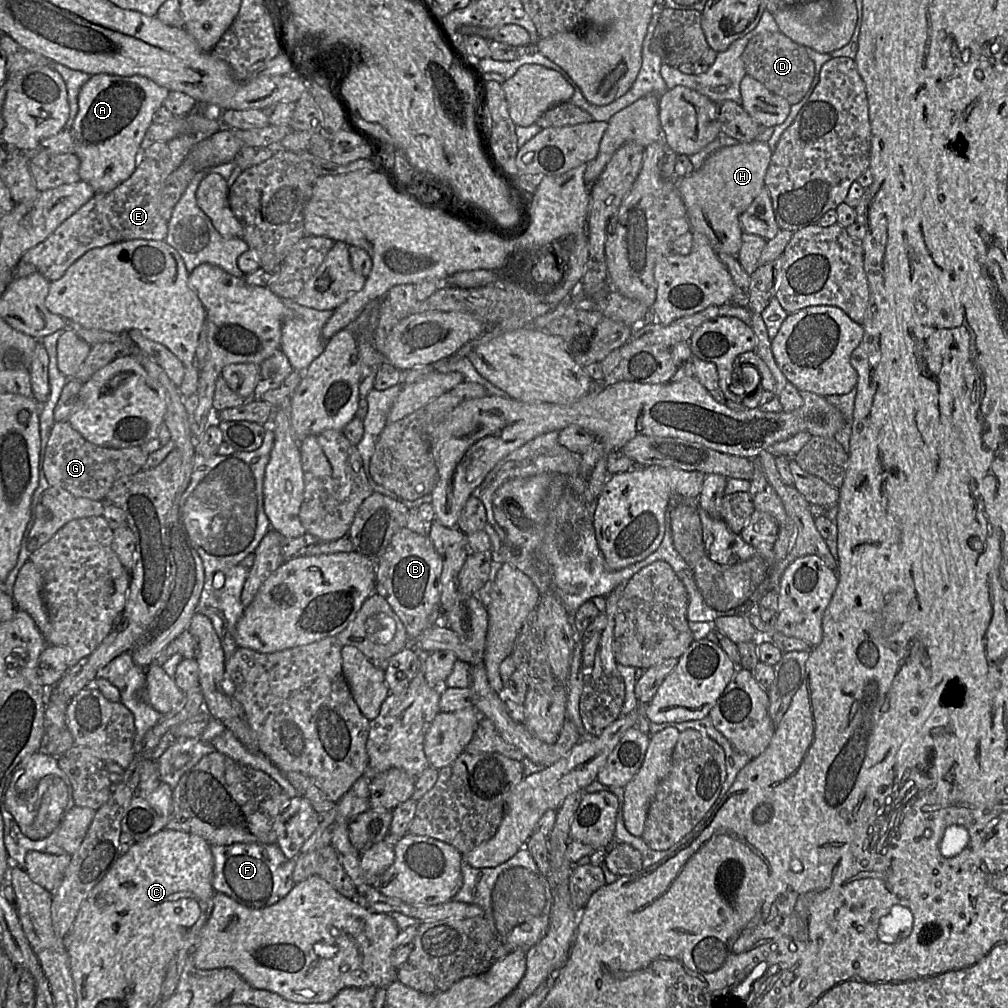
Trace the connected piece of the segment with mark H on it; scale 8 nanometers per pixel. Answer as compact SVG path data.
M739 142L716 150L699 170L675 180L691 229L704 234L715 252L725 252L737 258L743 234L740 216L763 188L772 153L767 142Z

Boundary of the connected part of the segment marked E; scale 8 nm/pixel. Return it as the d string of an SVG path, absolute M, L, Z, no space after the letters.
M180 135L167 143L169 159L140 157L135 171L126 181L109 193L95 193L44 241L24 252L20 261L35 265L39 273L49 281L55 281L91 249L134 239L165 240L168 232L167 221L159 211L165 180L201 140L203 139L190 135Z

